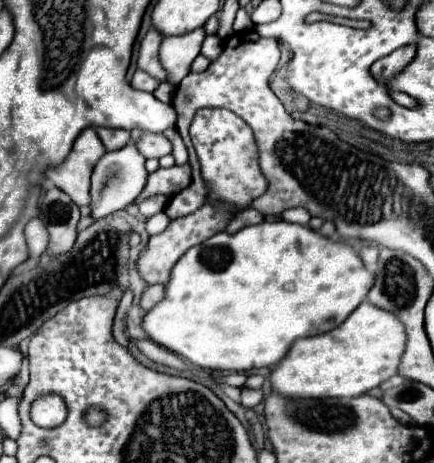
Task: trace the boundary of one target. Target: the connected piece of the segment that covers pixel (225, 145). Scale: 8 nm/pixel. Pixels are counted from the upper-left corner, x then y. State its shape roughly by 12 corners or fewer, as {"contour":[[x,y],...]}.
{"contour":[[200,109],[190,137],[210,197],[244,209],[266,191],[254,131]]}

